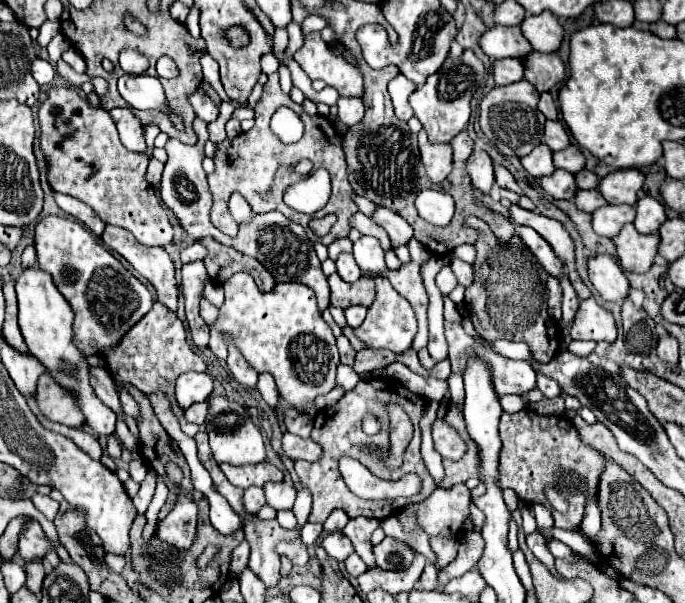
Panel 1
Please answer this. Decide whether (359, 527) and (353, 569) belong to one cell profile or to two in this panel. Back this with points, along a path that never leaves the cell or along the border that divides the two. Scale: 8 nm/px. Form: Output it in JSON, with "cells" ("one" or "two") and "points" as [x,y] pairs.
{"cells":"two","points":[[355,553],[358,554],[358,556],[360,556],[360,558],[368,565],[369,569]]}

